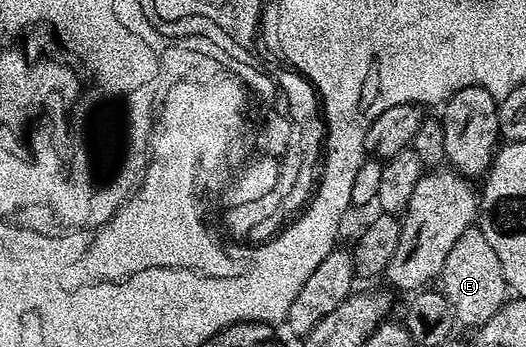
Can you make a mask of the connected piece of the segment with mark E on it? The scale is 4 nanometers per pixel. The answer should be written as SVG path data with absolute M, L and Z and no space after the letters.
M479 227L467 228L462 234L462 238L458 238L458 242L454 242L454 247L450 250L450 254L446 254L446 262L440 271L438 288L443 292L446 302L450 302L450 310L457 325L481 326L488 319L493 318L494 314L498 313L505 301L509 299L510 289L502 274L502 262L498 262L498 254L494 254L494 246L490 246L490 242L486 242L486 234L482 234Z

